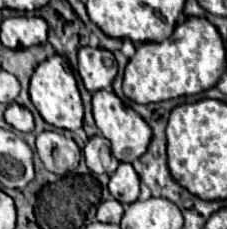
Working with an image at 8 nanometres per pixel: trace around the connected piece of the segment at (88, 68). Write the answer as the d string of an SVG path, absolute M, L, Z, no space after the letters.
M84 47L78 51L78 73L90 93L108 89L116 77L116 59L106 49Z

